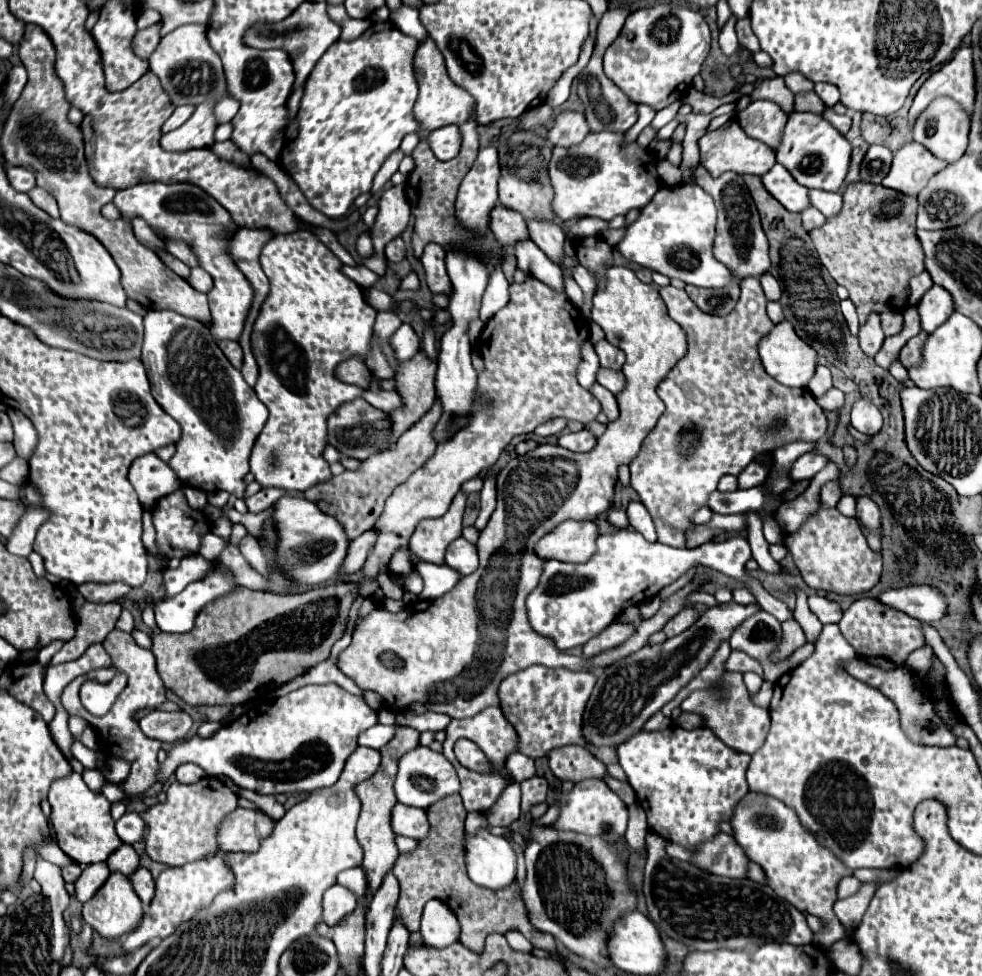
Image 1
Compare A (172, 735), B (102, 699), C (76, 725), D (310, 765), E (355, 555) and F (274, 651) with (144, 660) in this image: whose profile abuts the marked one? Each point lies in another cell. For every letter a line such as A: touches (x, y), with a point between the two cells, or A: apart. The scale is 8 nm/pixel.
A: touches (147, 735)
B: touches (101, 682)
C: touches (81, 717)
D: touches (158, 771)
E: apart
F: touches (156, 669)

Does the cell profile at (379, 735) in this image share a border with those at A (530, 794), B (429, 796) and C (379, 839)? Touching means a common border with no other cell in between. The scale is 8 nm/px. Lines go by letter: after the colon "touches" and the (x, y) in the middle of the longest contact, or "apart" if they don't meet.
A: apart
B: apart
C: touches (391, 739)

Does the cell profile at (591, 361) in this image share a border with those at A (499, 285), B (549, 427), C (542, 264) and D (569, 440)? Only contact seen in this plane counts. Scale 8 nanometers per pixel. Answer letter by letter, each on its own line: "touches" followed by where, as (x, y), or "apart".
A: apart
B: apart
C: apart
D: apart

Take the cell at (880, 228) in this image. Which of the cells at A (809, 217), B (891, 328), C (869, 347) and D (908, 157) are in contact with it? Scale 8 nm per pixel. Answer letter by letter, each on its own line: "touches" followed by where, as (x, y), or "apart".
A: touches (818, 227)
B: touches (891, 312)
C: touches (869, 315)
D: touches (898, 190)

